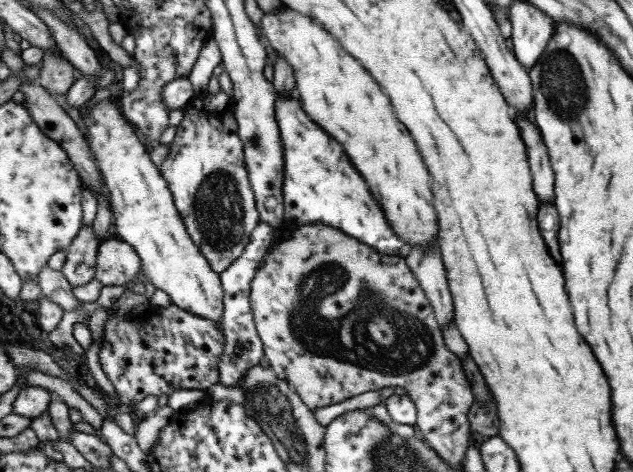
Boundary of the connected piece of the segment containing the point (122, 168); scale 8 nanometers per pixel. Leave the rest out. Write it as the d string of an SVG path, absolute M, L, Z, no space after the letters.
M100 102L91 108L89 116L83 121L87 126L86 132L88 132L91 150L110 191L113 214L115 214L114 236L134 246L143 262L143 269L138 272L136 278L132 279L132 285L141 280L151 282L155 288L163 290L168 295L169 302L172 304L178 305L189 313L195 313L196 316L215 321L215 324L222 329L223 287L219 280L219 273L212 272L198 247L186 234L184 223L174 208L171 192L166 188L163 172L154 166L148 154L149 150L146 150L146 144L142 144L142 140L138 138L134 124L122 118L124 115L116 102Z

